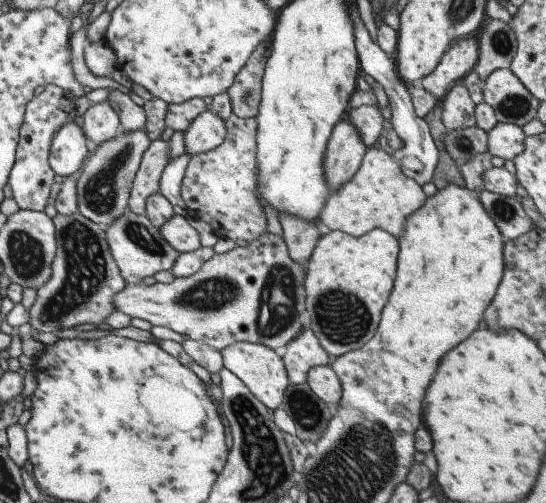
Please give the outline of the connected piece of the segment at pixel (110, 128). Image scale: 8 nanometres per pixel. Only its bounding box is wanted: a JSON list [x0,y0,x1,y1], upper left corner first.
[83,100,121,144]

